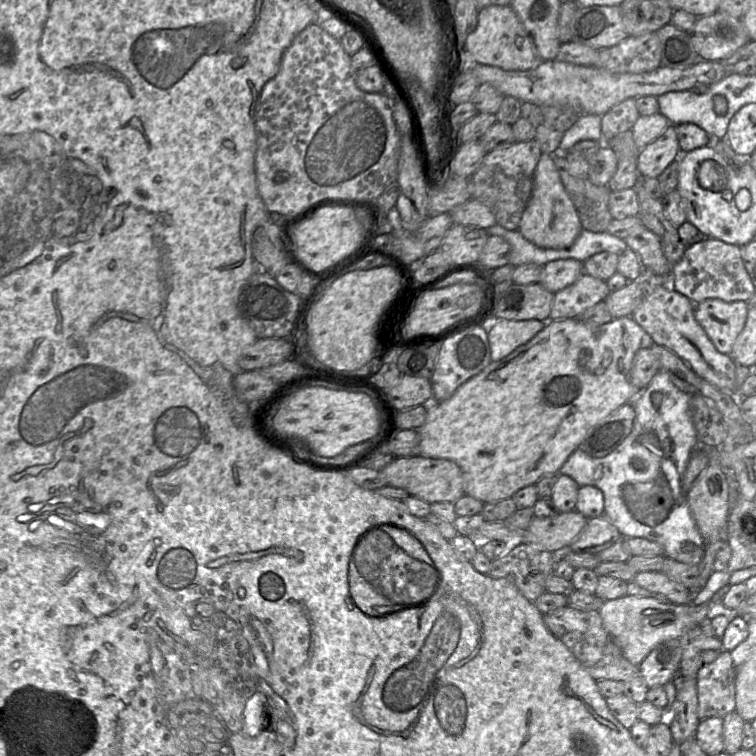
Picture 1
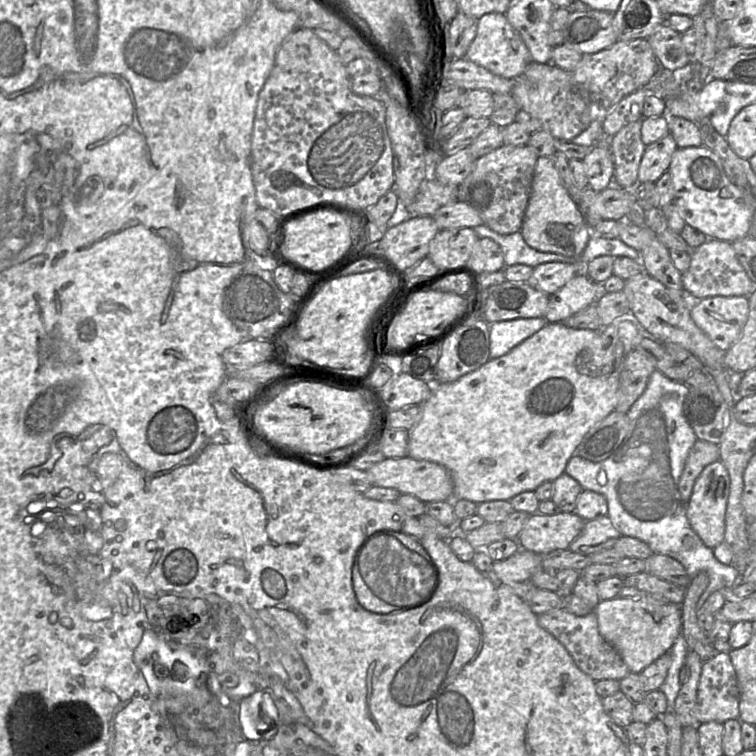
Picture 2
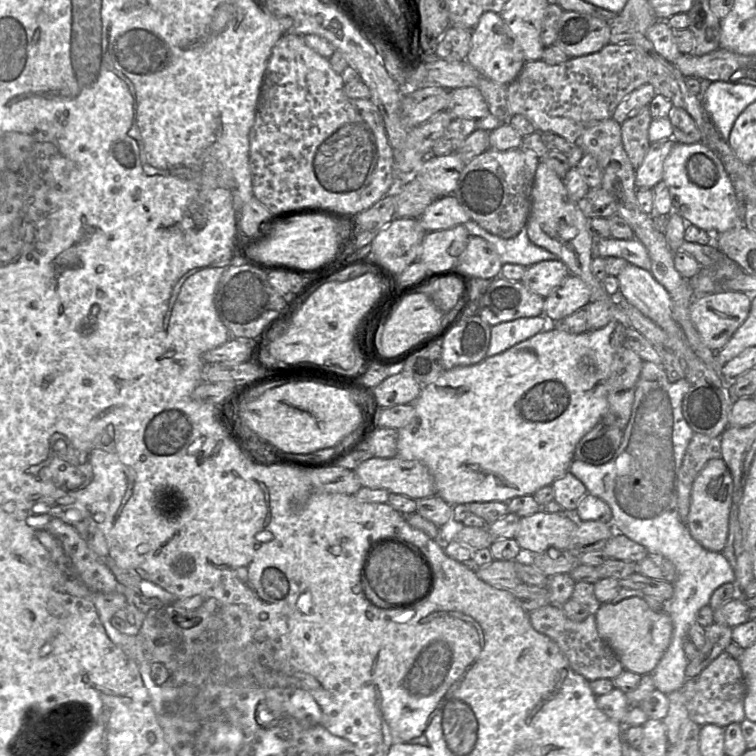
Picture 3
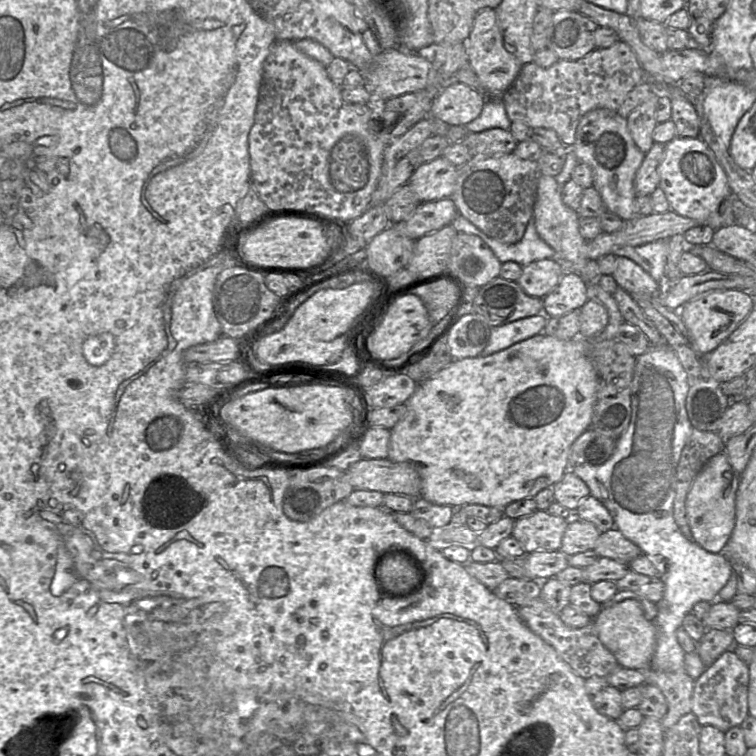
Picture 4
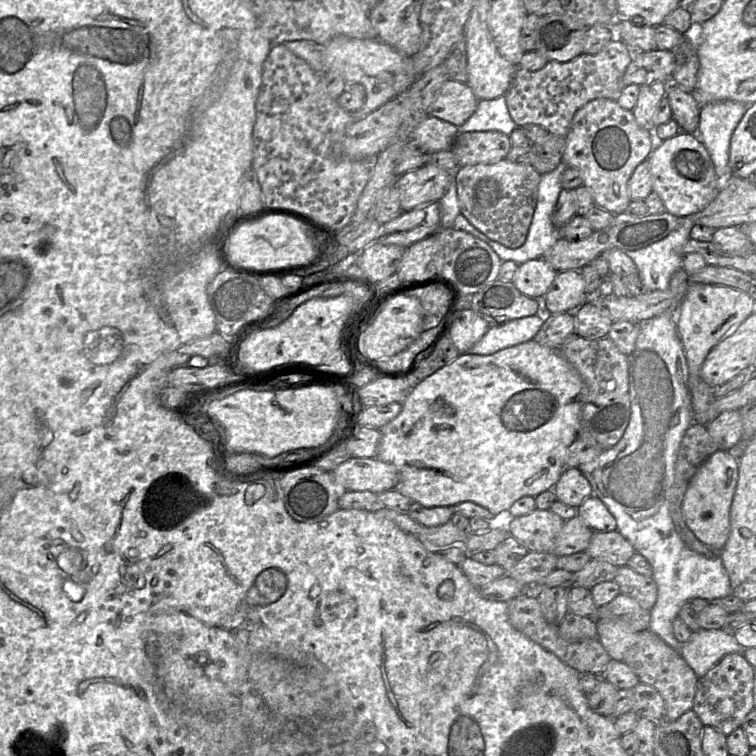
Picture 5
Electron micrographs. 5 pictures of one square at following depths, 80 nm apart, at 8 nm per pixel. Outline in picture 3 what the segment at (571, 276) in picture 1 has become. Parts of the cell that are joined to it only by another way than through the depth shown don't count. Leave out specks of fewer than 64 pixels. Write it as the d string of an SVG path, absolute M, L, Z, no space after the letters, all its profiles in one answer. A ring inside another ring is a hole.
M543 260L527 267L521 282L528 290L546 298L569 274L562 261Z

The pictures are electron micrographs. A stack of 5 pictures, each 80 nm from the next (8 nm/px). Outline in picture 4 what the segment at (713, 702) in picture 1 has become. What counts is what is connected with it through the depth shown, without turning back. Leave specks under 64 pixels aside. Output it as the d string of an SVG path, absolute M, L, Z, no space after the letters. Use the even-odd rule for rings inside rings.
M733 650L724 652L695 680L692 708L701 726L714 726L723 733L740 726L748 713L749 668Z

